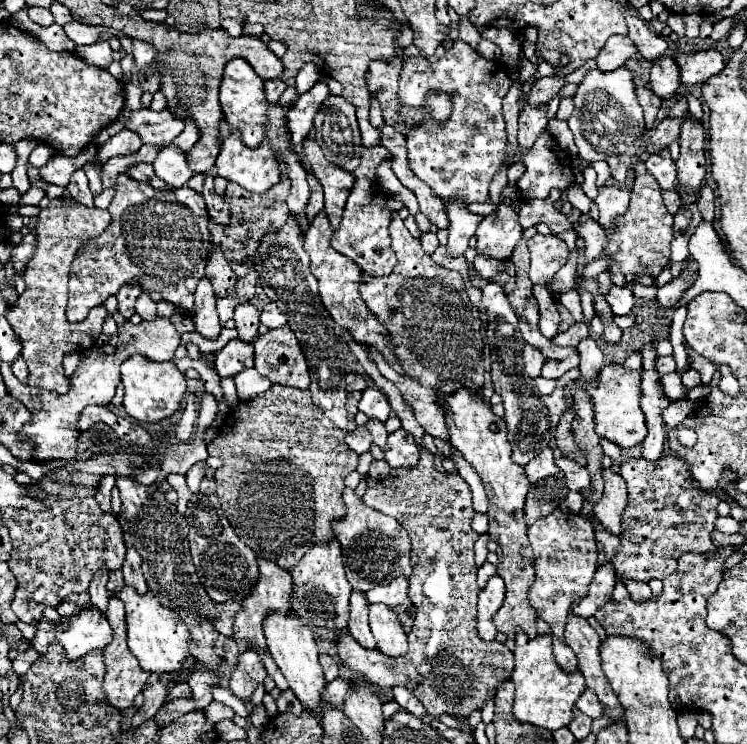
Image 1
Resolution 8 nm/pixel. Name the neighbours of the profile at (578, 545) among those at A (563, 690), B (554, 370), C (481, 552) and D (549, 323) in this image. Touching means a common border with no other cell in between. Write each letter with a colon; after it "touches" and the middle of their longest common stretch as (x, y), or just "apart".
A: touches (556, 661)
B: apart
C: apart
D: apart

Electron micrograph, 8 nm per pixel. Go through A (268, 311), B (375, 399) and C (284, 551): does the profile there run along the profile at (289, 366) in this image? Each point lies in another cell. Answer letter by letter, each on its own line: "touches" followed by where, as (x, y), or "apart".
A: touches (276, 328)
B: apart
C: touches (290, 386)

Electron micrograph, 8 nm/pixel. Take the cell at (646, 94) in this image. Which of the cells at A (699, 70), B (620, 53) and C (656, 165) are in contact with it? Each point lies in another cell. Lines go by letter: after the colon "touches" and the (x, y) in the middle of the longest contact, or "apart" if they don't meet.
A: apart
B: apart
C: apart

